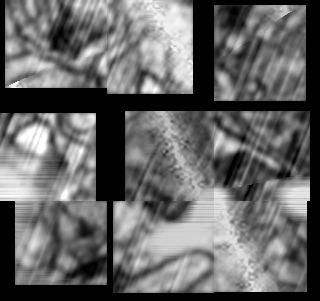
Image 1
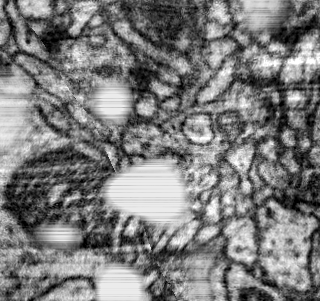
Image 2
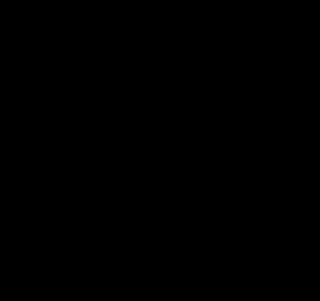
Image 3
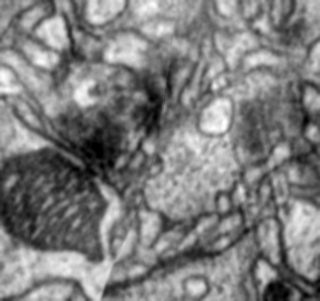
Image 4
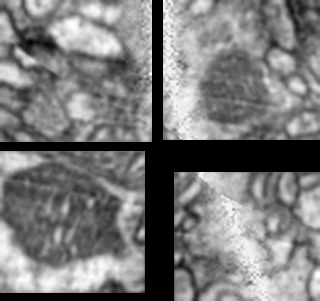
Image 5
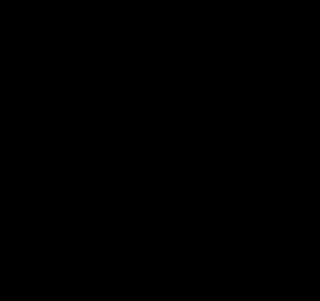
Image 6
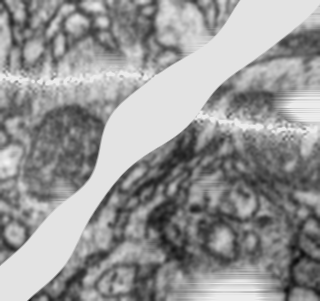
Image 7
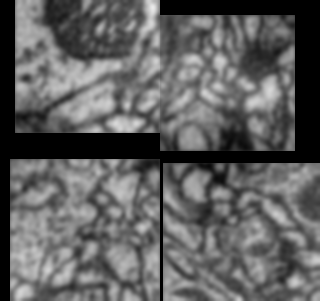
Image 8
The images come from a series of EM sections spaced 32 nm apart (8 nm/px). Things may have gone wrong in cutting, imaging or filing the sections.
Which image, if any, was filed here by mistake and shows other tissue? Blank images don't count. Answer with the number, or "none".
none

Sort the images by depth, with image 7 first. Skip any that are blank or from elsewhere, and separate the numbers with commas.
7, 5, 4, 1, 2, 8

